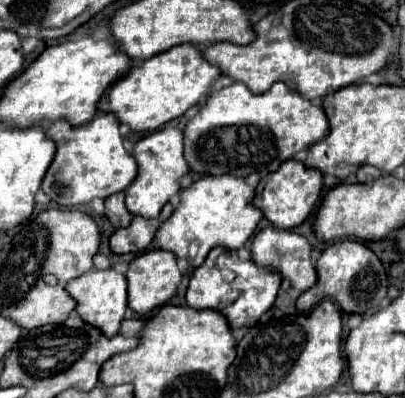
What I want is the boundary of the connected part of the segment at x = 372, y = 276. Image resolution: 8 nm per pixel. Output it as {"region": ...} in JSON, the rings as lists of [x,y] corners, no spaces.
{"region":[[[339,240],[323,250],[317,260],[317,284],[297,298],[297,310],[307,312],[321,300],[333,300],[347,314],[369,316],[377,312],[387,296],[387,274],[381,260],[361,242]]]}

